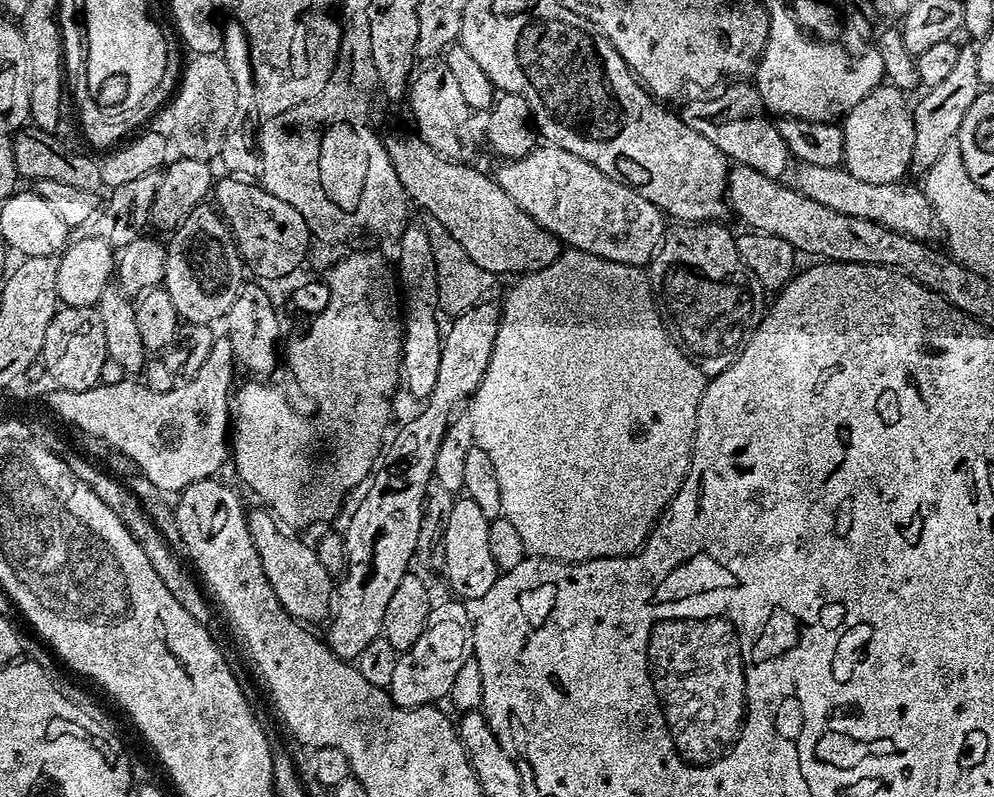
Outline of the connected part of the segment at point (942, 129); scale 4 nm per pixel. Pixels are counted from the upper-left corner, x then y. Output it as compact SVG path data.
M958 62L950 70L950 74L946 74L946 78L938 82L938 86L927 89L923 94L925 96L916 105L913 103L910 108L912 118L910 168L917 174L927 172L928 167L953 143L966 110L970 110L970 102L974 102L978 95L975 69L969 65L967 68L964 62Z

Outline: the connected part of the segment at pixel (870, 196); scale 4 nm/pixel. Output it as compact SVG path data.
M797 163L791 169L791 176L790 184L796 192L808 200L813 200L818 206L826 206L826 210L834 210L850 218L872 220L875 224L881 224L883 228L889 228L891 232L897 232L899 236L907 236L908 239L919 242L929 239L927 236L931 234L932 228L934 232L932 212L929 210L923 191L919 187L911 188L908 182L894 184L862 182L840 166L822 168L804 163Z

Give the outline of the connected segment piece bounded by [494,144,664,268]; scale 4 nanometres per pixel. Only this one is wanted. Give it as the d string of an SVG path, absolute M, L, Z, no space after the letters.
M552 145L536 146L525 156L503 163L497 174L494 174L494 180L508 200L538 227L550 233L565 247L600 260L631 268L643 267L650 261L664 230L664 216L659 208L636 197L625 185L602 175L598 169L582 162L576 155Z

